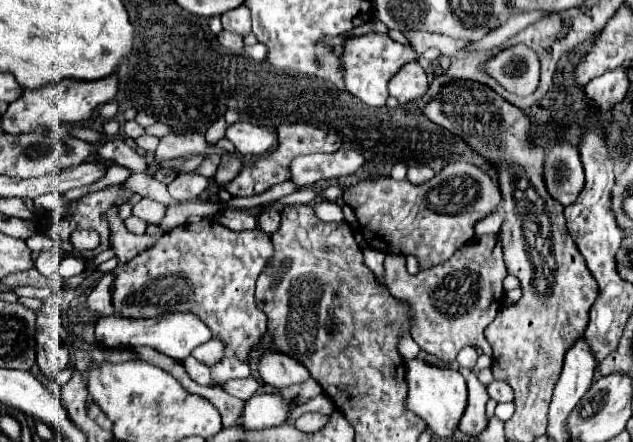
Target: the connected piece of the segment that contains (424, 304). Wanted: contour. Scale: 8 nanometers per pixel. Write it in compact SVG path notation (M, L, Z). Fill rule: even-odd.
M486 234L486 238L474 238L474 242L458 248L446 262L426 268L416 276L408 274L404 256L388 254L384 260L382 278L392 296L412 304L410 314L414 314L414 342L440 360L452 362L456 354L470 344L482 348L484 354L492 356L492 348L484 338L484 328L496 318L498 308L504 302L502 280L506 274L508 270L502 258L502 244L498 240L498 234Z

